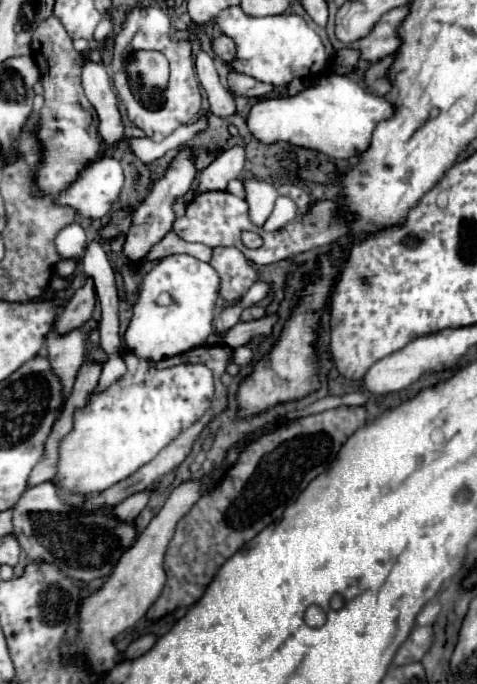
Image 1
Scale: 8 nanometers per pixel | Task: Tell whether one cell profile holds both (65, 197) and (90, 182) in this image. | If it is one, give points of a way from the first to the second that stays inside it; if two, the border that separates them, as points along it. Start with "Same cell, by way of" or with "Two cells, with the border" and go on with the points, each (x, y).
Same cell, by way of (77, 195)

